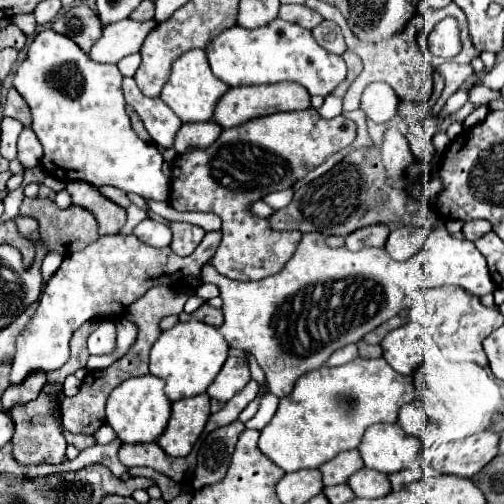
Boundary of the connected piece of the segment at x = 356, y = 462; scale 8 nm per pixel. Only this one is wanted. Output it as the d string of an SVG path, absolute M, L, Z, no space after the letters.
M357 449L353 451L343 451L337 457L333 457L331 461L323 463L319 467L321 475L323 475L323 483L329 485L339 485L339 483L347 483L347 479L359 471L363 467L363 459L359 455Z

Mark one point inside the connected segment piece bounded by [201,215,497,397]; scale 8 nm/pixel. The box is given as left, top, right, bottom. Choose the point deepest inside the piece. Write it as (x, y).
(323, 299)

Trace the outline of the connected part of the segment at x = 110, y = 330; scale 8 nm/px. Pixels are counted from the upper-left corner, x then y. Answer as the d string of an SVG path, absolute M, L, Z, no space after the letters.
M101 321L99 327L89 335L87 349L91 355L107 355L115 349L115 323Z

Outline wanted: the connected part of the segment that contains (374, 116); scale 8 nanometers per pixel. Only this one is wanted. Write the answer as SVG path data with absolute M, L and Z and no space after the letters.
M371 83L361 95L361 109L373 123L389 123L397 117L399 99L387 83Z

